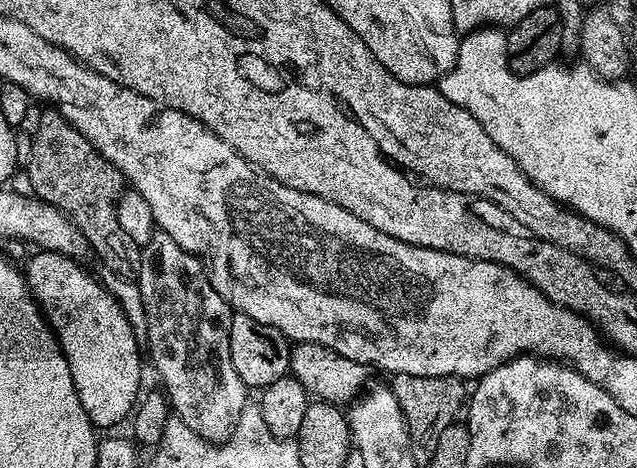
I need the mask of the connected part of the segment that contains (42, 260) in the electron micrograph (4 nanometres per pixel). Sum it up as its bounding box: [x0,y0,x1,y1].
[25,250,141,428]

